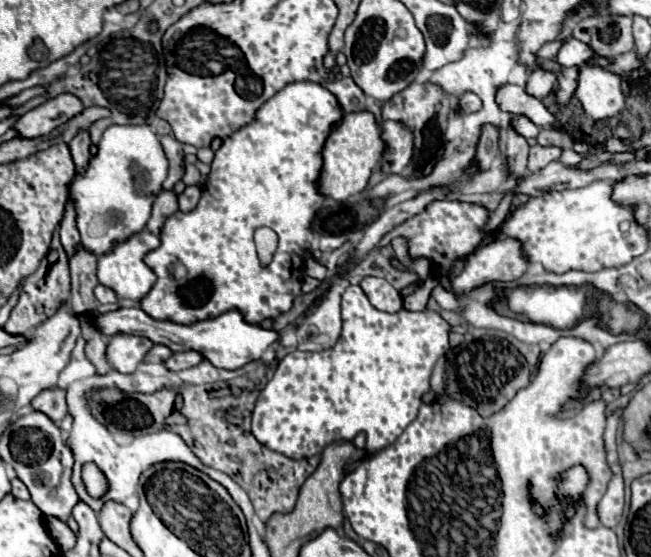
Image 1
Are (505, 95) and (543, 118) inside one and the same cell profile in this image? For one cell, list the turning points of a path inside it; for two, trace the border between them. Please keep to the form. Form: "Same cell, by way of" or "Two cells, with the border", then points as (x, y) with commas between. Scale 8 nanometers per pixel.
Same cell, by way of (524, 107)

